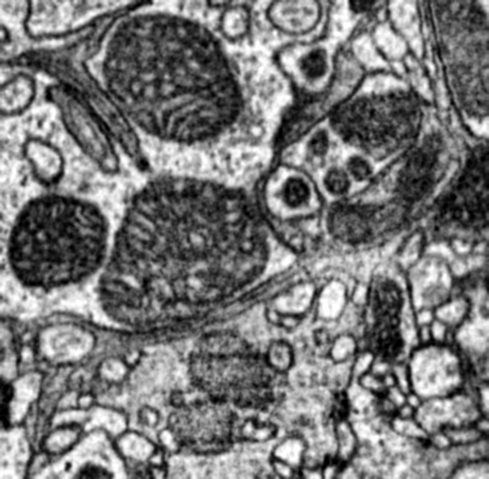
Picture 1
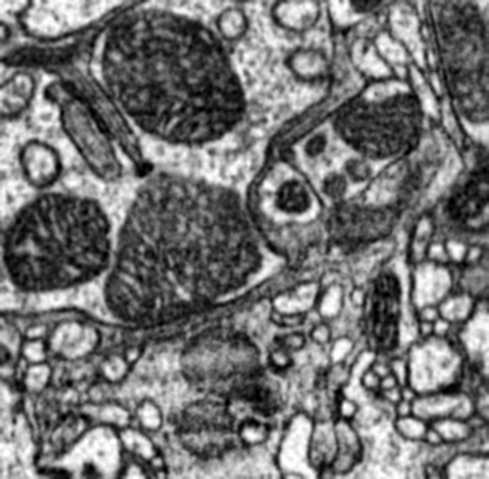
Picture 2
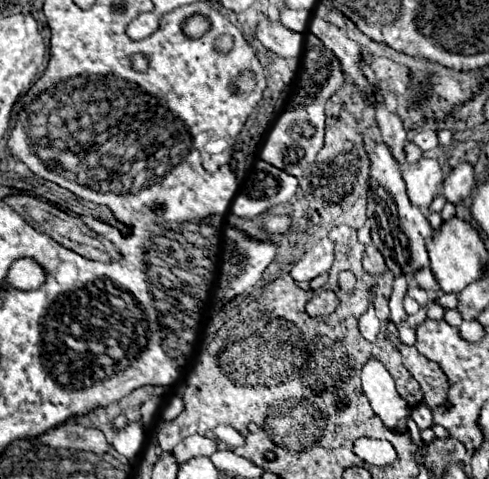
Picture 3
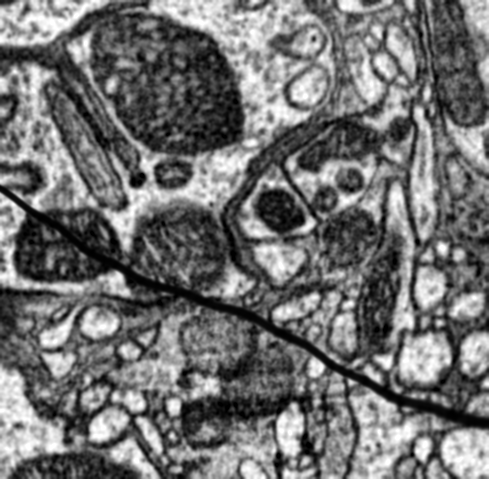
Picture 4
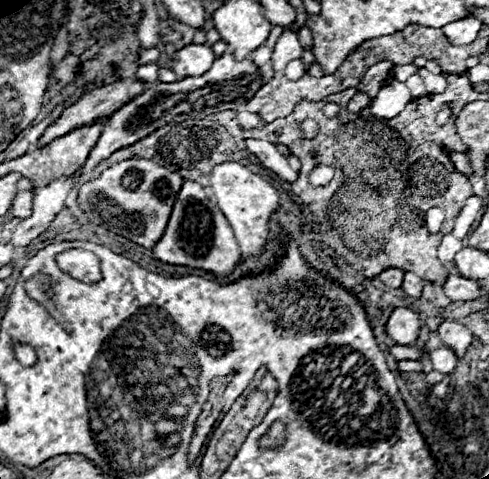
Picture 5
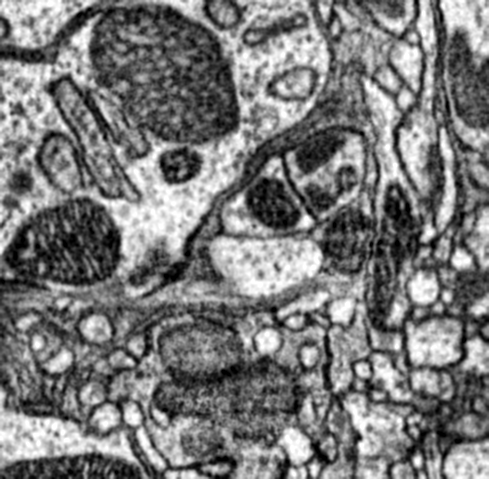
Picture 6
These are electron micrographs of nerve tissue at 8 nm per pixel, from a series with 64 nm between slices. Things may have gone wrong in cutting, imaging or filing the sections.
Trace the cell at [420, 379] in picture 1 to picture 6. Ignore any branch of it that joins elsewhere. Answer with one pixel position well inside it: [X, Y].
[437, 343]

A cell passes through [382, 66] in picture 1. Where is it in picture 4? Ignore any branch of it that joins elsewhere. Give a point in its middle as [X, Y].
[358, 59]

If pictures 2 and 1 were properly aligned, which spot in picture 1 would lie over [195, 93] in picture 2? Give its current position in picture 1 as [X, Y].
[195, 93]

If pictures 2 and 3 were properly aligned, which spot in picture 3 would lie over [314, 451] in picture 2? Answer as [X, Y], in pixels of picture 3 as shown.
[402, 392]

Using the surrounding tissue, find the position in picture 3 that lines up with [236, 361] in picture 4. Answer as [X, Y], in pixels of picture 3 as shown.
[289, 359]

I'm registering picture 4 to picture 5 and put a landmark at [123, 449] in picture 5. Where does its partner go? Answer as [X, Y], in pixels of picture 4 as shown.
[126, 36]

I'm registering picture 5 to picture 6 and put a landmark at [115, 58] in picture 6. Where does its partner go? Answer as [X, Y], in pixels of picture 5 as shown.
[154, 444]

